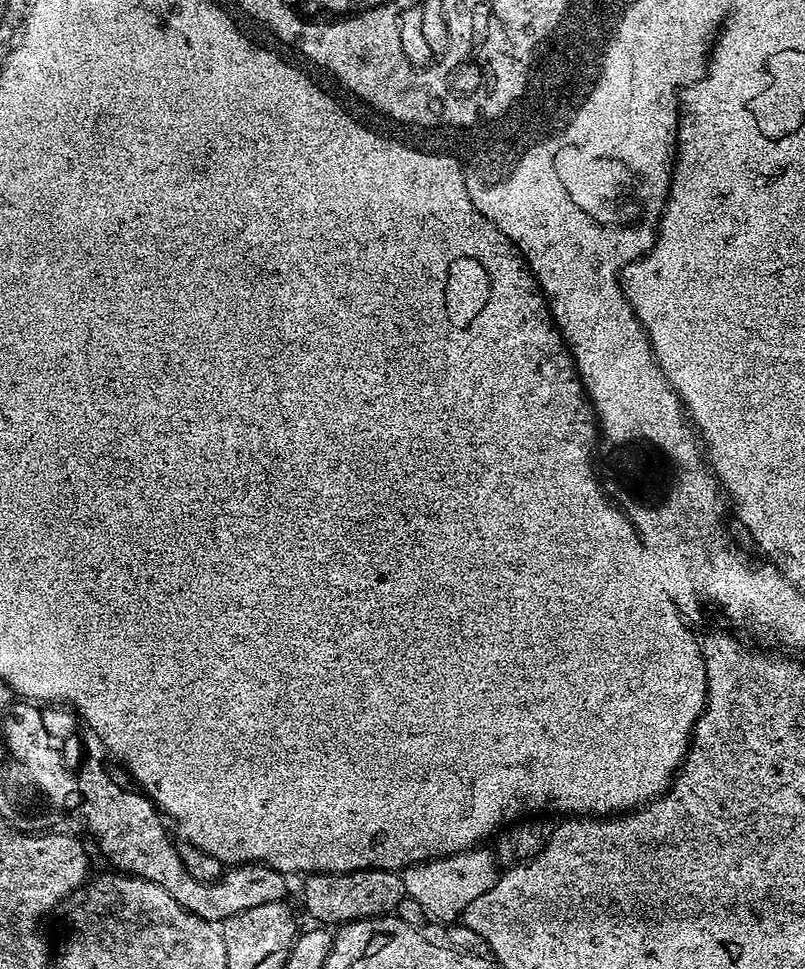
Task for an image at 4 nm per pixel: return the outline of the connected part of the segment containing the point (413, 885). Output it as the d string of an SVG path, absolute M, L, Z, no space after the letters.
M484 846L465 848L453 856L437 856L426 859L420 864L407 865L403 869L402 879L404 881L404 895L414 898L414 902L418 902L418 906L422 906L422 910L426 910L426 914L430 914L430 918L456 922L463 917L466 906L470 906L470 902L474 902L474 898L486 894L486 890L490 890L496 885L498 860L493 853L491 856Z

